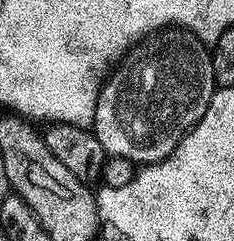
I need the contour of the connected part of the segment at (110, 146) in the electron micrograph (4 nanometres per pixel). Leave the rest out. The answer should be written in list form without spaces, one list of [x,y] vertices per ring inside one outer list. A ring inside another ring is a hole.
[[[169,27],[147,36],[141,44],[135,44],[128,55],[107,76],[102,91],[98,94],[96,114],[94,115],[94,137],[104,146],[107,157],[119,156],[133,160],[135,165],[156,164],[168,158],[172,150],[190,133],[204,118],[204,110],[208,110],[208,102],[212,102],[216,91],[211,49],[200,42],[184,28]]]

